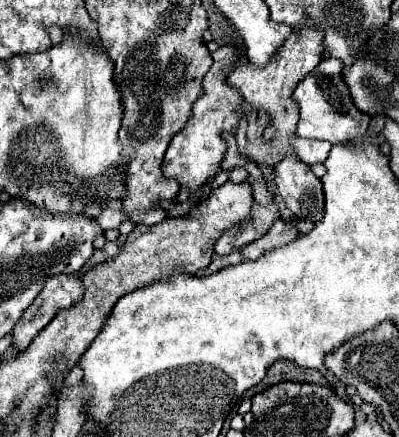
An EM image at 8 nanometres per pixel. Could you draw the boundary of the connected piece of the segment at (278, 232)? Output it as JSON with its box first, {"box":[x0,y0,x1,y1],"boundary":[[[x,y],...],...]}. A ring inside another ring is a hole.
{"box":[200,219,300,275],"boundary":[[[278,219],[272,229],[258,241],[254,241],[252,245],[248,245],[248,249],[242,249],[242,251],[234,251],[226,257],[214,257],[212,263],[200,271],[200,275],[210,275],[214,271],[220,271],[224,267],[230,267],[230,265],[236,265],[236,263],[242,263],[242,261],[254,261],[258,259],[262,253],[270,253],[278,247],[284,247],[288,243],[292,243],[294,239],[298,239],[300,231],[298,231],[298,219],[292,219],[292,221],[284,221],[284,219]]]}

